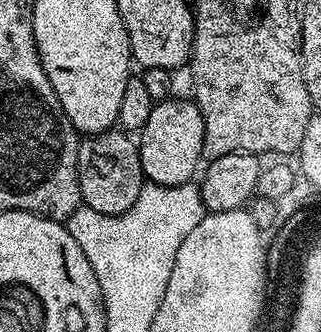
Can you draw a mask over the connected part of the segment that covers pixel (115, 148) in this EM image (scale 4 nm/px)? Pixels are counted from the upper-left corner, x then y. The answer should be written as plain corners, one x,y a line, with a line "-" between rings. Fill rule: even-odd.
121,129
85,136
78,144
78,180
85,206
105,215
123,215
136,205
144,186
138,144

